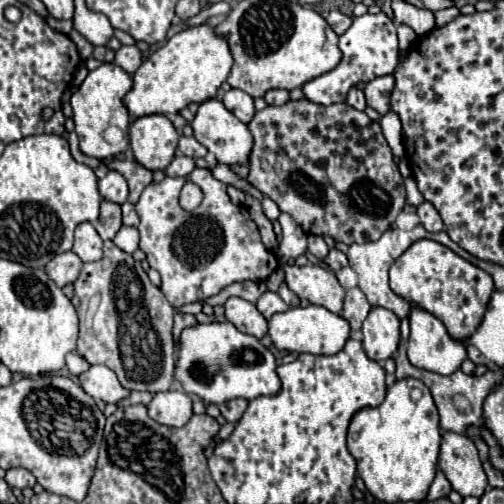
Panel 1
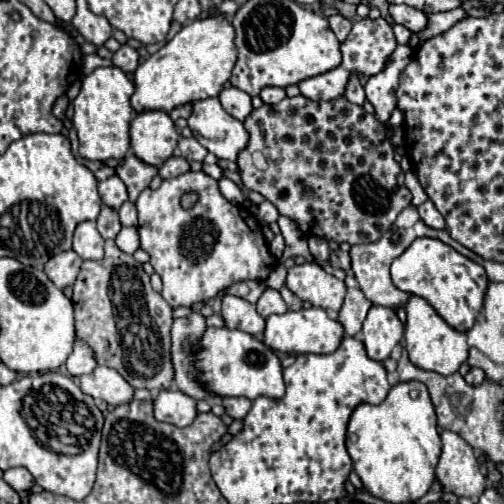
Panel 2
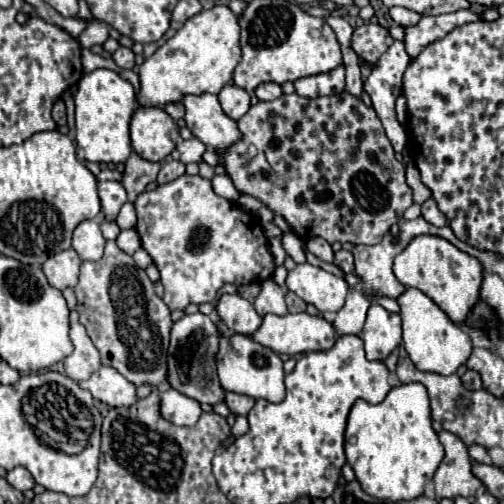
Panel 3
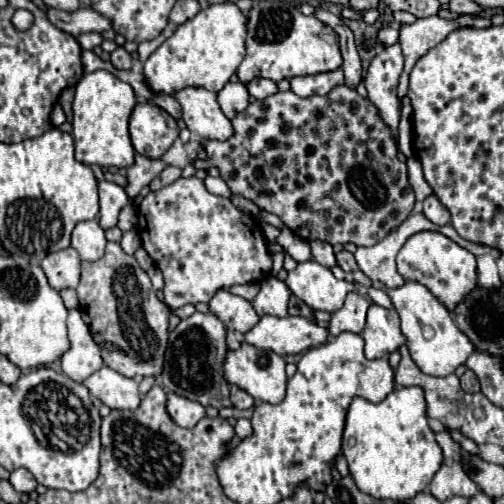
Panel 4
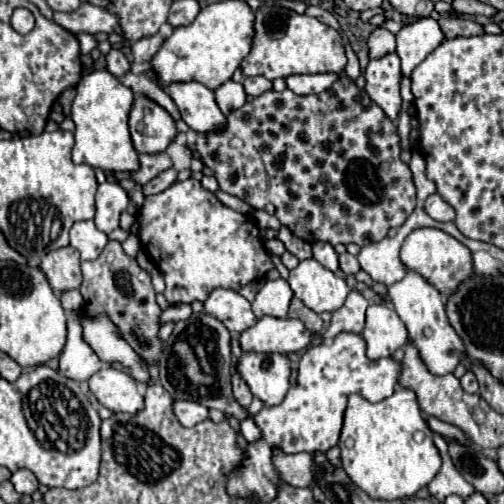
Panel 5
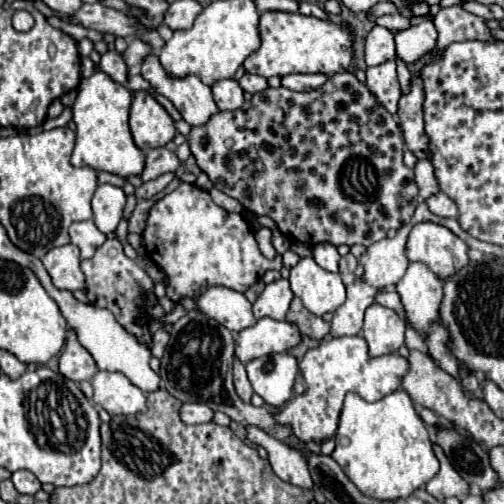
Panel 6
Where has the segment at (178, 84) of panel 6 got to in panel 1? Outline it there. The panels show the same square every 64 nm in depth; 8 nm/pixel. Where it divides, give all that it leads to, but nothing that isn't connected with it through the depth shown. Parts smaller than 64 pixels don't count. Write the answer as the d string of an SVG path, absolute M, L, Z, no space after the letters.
M206 100L206 102L202 102L200 108L198 108L196 118L192 120L192 128L194 128L196 140L210 154L214 154L218 162L230 164L230 166L232 164L248 166L248 156L252 154L252 134L250 134L248 126L242 124L232 112L228 112L220 100Z

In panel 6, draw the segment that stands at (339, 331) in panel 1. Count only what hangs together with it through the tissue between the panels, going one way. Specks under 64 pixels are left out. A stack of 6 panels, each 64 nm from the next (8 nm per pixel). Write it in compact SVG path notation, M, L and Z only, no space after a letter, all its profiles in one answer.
M260 318L254 326L242 330L236 336L236 356L242 362L260 358L266 354L288 352L302 340L300 330L292 322L278 322L272 318Z

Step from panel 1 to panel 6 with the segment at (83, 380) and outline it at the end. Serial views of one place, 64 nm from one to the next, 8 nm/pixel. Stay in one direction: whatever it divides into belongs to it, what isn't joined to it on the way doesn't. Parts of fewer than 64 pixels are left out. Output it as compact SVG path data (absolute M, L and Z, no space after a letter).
M96 372L92 378L94 402L108 410L110 416L116 414L138 414L146 408L146 396L120 372Z

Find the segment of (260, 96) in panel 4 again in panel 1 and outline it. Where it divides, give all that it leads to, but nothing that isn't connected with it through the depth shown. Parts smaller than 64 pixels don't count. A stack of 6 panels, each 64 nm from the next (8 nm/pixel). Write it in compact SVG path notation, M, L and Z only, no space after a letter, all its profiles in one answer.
M270 90L270 92L266 92L264 100L270 106L280 106L280 104L286 104L290 100L290 94L288 94L288 90Z

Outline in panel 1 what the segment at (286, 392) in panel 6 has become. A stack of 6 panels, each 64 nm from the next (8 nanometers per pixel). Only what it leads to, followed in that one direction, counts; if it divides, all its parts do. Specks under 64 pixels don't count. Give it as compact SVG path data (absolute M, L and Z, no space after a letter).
M228 320L208 322L184 328L178 338L178 358L174 368L174 380L190 396L200 398L206 406L224 404L234 398L254 400L258 396L272 396L280 390L276 376L276 360L262 342L250 334L236 330Z

